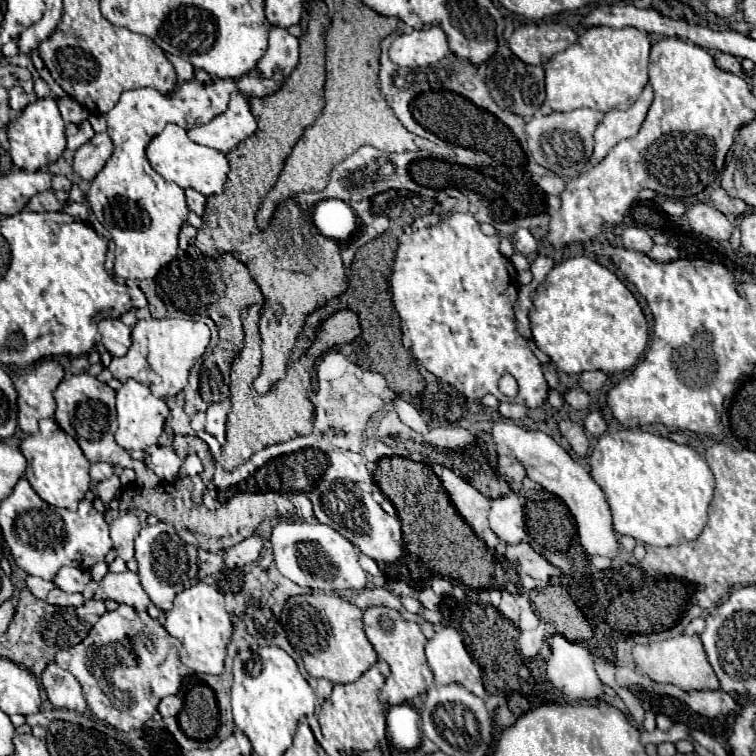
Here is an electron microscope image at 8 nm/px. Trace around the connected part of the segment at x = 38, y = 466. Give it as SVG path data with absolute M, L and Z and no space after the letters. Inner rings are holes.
M42 419L40 431L36 435L28 435L20 443L20 451L28 461L26 467L26 479L32 485L32 489L50 505L64 507L74 511L78 503L84 499L84 493L90 489L90 463L84 457L82 449L74 439L70 439L54 419Z

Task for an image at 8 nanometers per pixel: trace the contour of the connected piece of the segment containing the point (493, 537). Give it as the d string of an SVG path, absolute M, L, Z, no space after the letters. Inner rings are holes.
M434 465L434 469L436 469L444 489L448 491L450 501L454 503L458 513L464 517L464 521L474 529L474 533L488 547L496 547L500 543L498 535L488 525L490 501L478 489L474 489L470 483L466 483L462 477L454 475L450 469L438 467L438 465Z

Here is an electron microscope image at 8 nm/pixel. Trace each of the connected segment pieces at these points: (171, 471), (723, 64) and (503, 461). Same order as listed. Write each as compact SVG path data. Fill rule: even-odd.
M158 447L154 453L146 453L144 465L152 469L162 481L174 481L180 471L180 457L170 447Z
M718 53L716 55L716 63L720 69L724 71L730 71L734 75L740 75L742 73L742 67L740 67L740 61L734 57L734 55L728 55L728 53Z
M498 457L498 471L502 477L512 477L514 481L522 481L526 477L524 465L512 457Z

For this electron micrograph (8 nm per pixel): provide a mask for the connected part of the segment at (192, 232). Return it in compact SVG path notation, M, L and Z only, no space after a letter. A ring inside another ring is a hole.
M184 223L184 225L182 225L182 229L180 229L180 247L182 247L182 249L186 249L186 247L194 241L196 233L198 233L198 229L194 229L192 225Z

